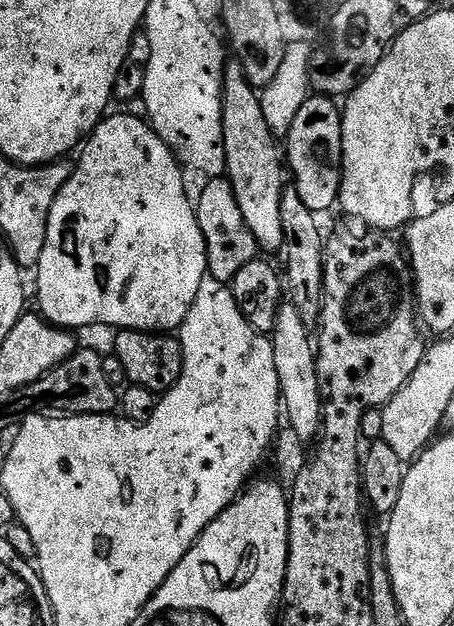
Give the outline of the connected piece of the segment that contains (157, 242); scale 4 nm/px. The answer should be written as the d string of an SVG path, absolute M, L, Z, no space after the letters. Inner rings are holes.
M126 111L113 112L105 116L96 126L96 130L87 137L79 150L80 158L74 161L70 179L58 191L54 199L54 207L50 207L50 219L46 231L46 247L42 247L42 259L34 270L36 276L36 301L40 304L39 316L49 325L61 329L77 331L87 325L113 325L113 330L137 329L143 333L162 333L179 330L188 318L188 312L196 297L205 288L204 281L208 277L208 256L206 255L206 239L202 239L202 227L198 227L198 219L194 205L188 201L188 194L183 187L182 166L176 156L162 143L151 125L143 117L131 117Z

